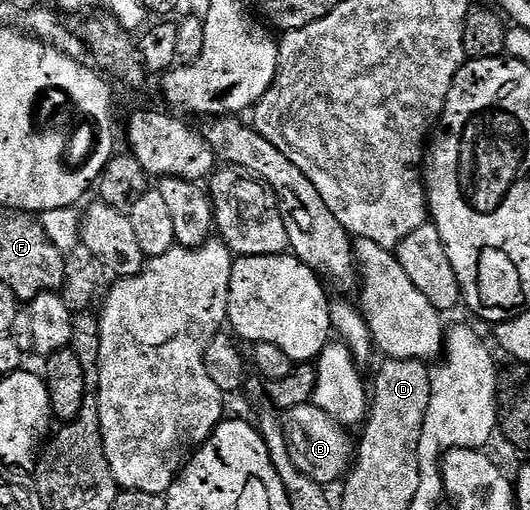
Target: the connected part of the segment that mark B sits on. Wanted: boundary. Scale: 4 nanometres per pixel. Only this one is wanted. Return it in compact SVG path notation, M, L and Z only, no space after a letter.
M314 402L289 409L282 416L282 421L293 463L297 465L297 469L301 469L301 473L305 473L305 477L330 485L335 482L338 484L348 474L353 461L352 432L348 428L341 426L333 417L329 417L329 413L315 406Z

